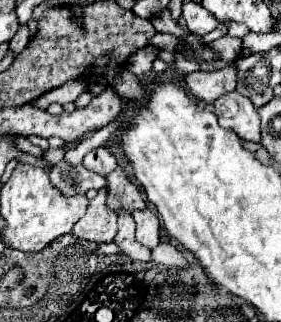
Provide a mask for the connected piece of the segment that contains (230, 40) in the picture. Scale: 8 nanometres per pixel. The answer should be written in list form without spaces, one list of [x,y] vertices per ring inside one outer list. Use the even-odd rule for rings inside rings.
[[[223,35],[223,37],[207,43],[207,47],[211,47],[211,51],[215,51],[223,59],[223,63],[235,61],[239,51],[243,49],[241,39],[239,37],[231,37],[231,35]]]

